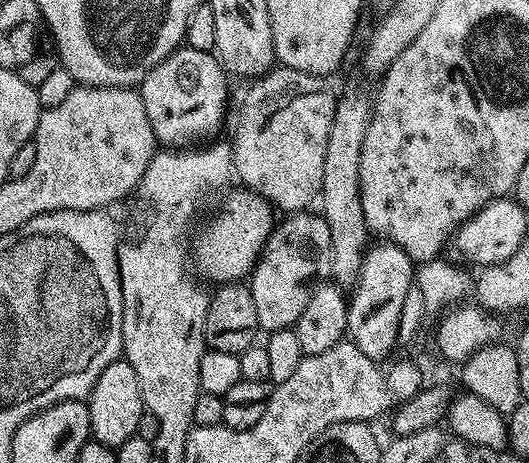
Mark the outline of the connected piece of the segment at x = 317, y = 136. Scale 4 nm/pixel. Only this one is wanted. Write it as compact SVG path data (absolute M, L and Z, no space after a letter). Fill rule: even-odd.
M281 65L275 66L266 72L265 75L255 78L254 83L246 91L246 96L242 99L242 108L238 111L238 124L234 127L234 139L232 138L232 154L234 157L233 174L236 176L243 188L256 192L260 197L269 201L271 207L282 213L297 213L305 211L311 206L310 202L317 200L322 194L322 178L324 177L324 152L328 149L328 133L332 133L332 121L336 113L338 104L339 88L334 88L333 78L325 75L313 75L304 73L300 69L292 69Z

